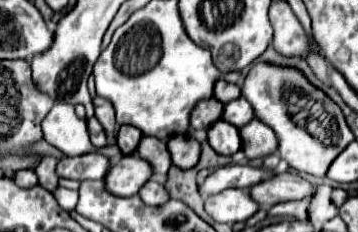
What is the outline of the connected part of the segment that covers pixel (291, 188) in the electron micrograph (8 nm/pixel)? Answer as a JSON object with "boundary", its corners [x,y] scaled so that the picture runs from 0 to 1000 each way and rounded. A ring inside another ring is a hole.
{"boundary":[[[799,737],[799,746],[771,746],[754,772],[726,780],[721,797],[704,797],[693,832],[726,892],[760,892],[771,875],[872,849],[877,797],[844,772],[838,754]]]}

